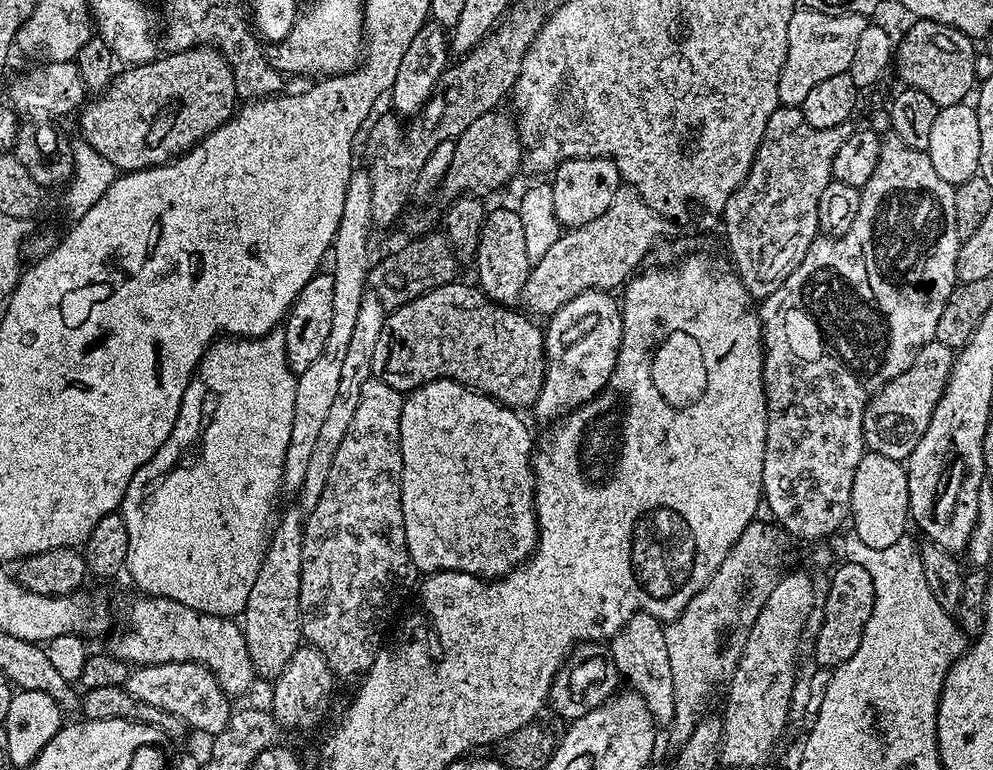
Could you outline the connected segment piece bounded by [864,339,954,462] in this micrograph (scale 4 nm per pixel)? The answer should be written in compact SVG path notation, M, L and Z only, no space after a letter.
M936 339L924 345L916 354L916 360L898 378L882 386L872 395L864 411L864 446L869 452L877 452L886 458L907 461L908 455L922 442L922 434L930 426L930 418L942 398L952 373L954 349L942 346Z

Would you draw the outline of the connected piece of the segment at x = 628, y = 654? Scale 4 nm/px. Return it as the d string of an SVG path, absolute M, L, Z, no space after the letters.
M635 612L610 641L610 659L616 663L617 672L626 681L626 684L628 680L627 687L631 691L637 692L642 698L642 702L646 702L646 710L650 710L653 720L660 726L671 725L674 718L674 678L670 670L670 654L666 654L664 630L665 625L661 621L655 620L648 612Z

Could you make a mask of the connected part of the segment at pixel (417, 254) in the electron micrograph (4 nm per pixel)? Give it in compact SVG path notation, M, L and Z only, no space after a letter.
M425 234L409 239L405 248L397 250L393 256L371 265L368 283L371 291L382 302L385 310L400 308L406 302L414 302L422 294L434 290L438 286L446 286L457 279L456 264L458 257L447 236L443 234Z

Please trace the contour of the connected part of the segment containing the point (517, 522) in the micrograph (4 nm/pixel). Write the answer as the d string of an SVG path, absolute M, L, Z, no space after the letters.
M435 380L415 389L405 399L400 419L400 449L402 450L402 474L400 493L402 494L402 518L406 530L406 546L414 566L421 573L465 572L487 581L507 576L519 568L536 550L536 481L534 479L534 447L528 428L519 420L513 409L499 404L483 392L466 388L455 380Z

